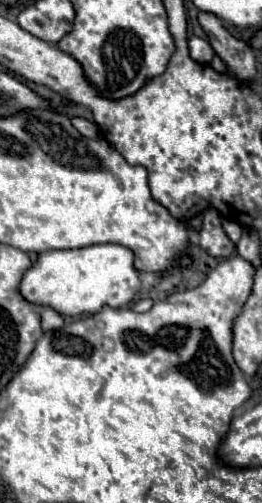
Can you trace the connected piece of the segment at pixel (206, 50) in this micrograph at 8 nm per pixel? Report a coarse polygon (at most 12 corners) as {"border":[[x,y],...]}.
{"border":[[200,37],[188,39],[190,57],[210,63],[214,57],[210,43]]}

